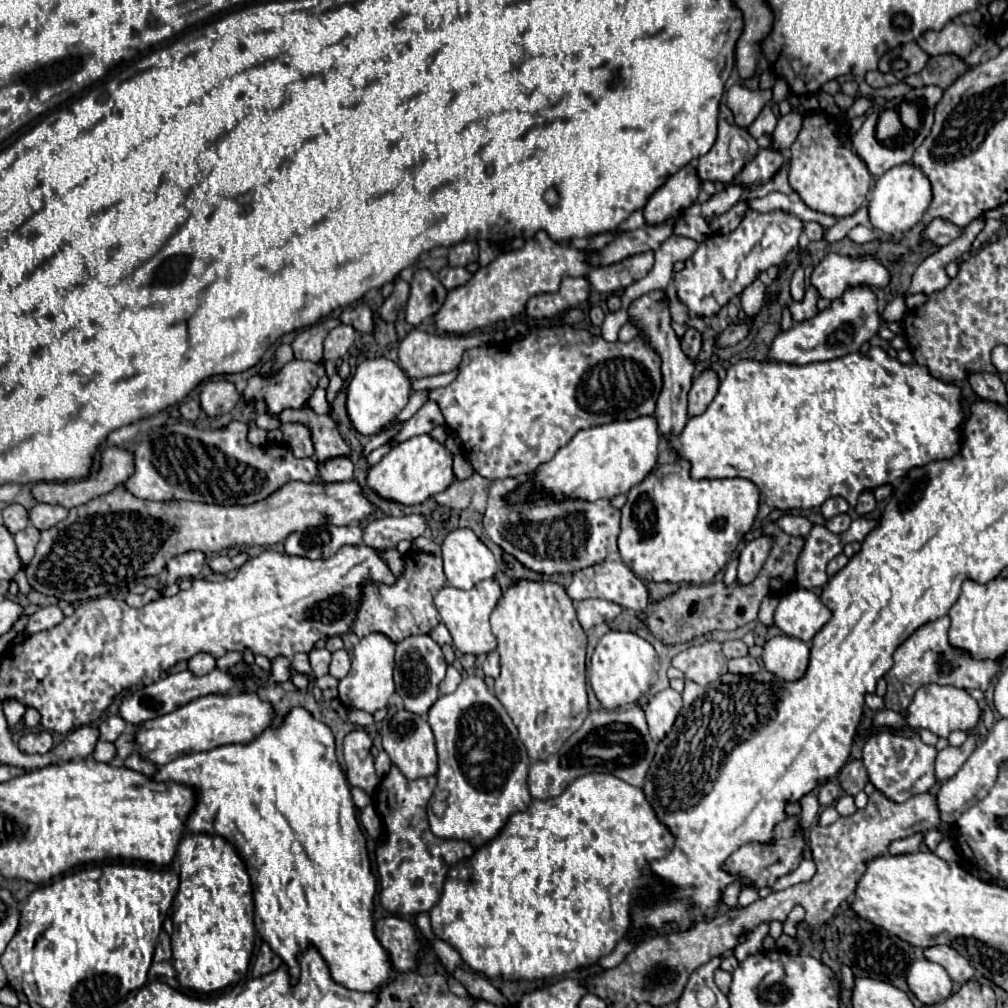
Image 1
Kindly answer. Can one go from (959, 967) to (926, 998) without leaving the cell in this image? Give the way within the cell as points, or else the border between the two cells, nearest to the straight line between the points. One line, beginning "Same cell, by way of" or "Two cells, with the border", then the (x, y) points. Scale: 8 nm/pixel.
Two cells, with the border (921, 955), (924, 956), (927, 960), (930, 960), (931, 962), (941, 964), (941, 966), (945, 968), (945, 970), (949, 973), (951, 980), (956, 985)

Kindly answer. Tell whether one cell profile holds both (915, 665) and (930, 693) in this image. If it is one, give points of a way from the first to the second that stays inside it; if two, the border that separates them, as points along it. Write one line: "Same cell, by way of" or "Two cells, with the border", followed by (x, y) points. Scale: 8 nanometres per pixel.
Two cells, with the border (886, 707), (897, 712), (906, 713), (915, 692), (921, 686), (930, 683), (940, 684), (941, 686), (955, 686), (955, 688), (967, 691)

